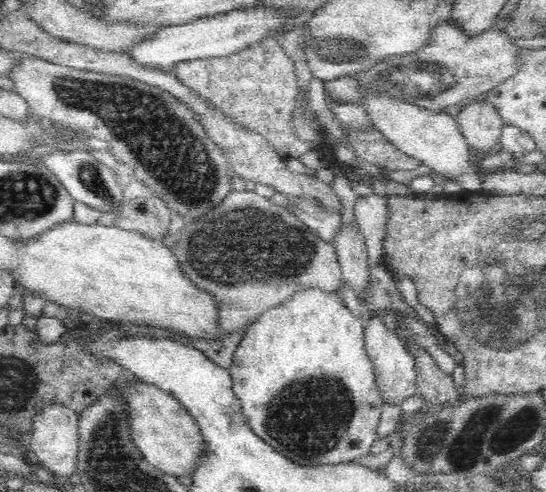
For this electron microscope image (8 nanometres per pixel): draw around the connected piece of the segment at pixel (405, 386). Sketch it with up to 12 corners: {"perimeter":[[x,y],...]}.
{"perimeter":[[375,314],[365,349],[384,404],[417,391],[415,360]]}

